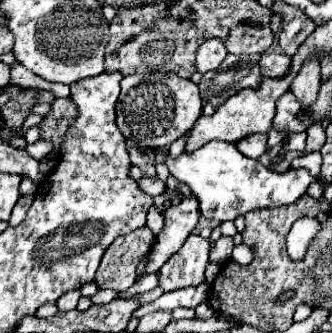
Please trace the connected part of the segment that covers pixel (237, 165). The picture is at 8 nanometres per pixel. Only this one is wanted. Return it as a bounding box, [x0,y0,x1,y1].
[166,141,314,223]

